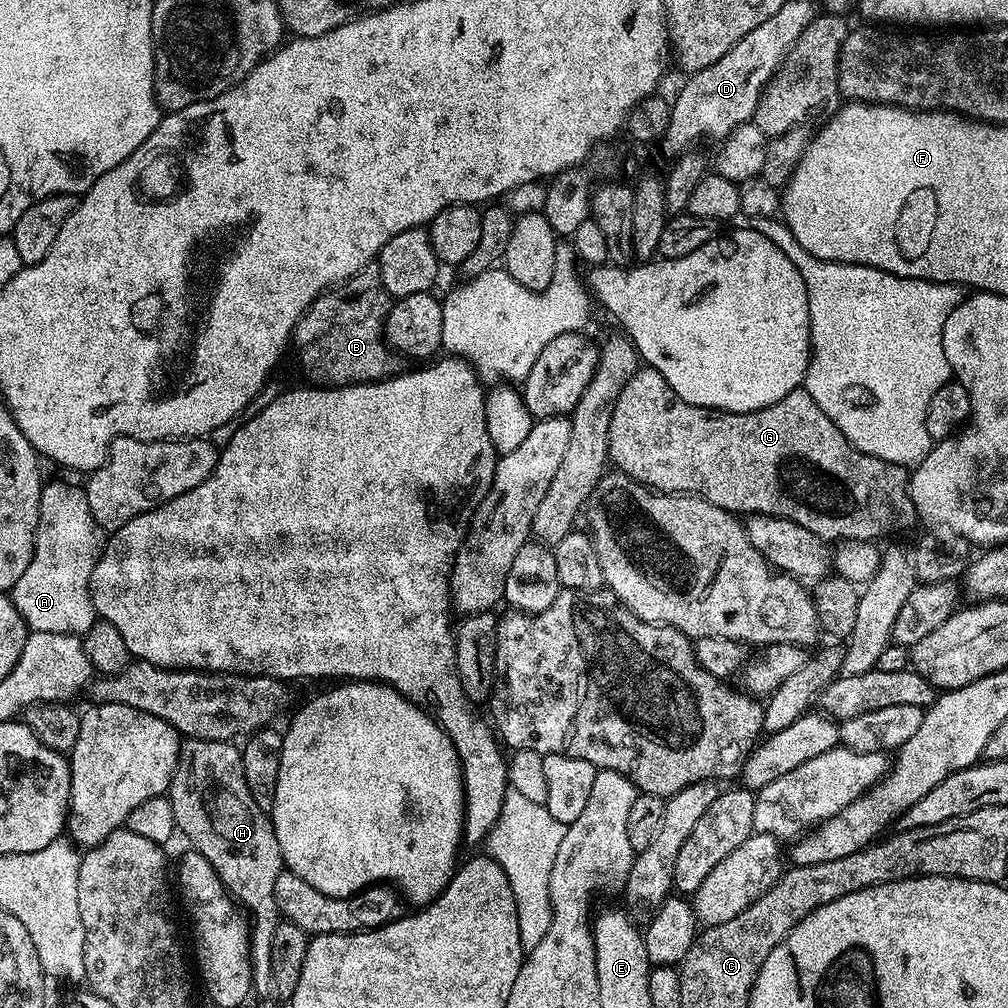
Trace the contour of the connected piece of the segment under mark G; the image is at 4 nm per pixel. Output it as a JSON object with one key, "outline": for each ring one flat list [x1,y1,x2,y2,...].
{"outline":[[642,366,626,382,626,390,618,398,618,406,614,406,614,418,610,420,610,446,608,447,608,458,613,465,617,464,625,473,625,477,635,480,637,484,646,484,649,488,658,492,671,492,686,496,700,496,703,500,714,502,722,510,733,514,750,516,781,516,790,522,798,522,798,526,806,526,818,538,825,542,843,542,846,540,859,540,861,542,879,541,879,536,892,536,895,532,904,532,912,523,918,520,916,507,912,501,912,495,908,489,910,472,905,465,886,462,882,458,874,458,870,454,862,454,862,450,853,448,851,442,844,437,842,430,822,414,818,402,810,398,810,394,803,387,795,388,782,402,774,406,766,406,757,412,718,412,698,406,690,406,690,402,682,402,674,390,670,390,670,382,658,374,658,370]]}

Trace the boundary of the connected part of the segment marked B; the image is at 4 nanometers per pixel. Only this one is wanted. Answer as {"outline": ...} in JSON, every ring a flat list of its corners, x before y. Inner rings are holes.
{"outline":[[376,262,319,296,304,311,294,333,294,348,296,344,300,364,312,379,309,381,320,386,370,384,393,375,398,356,384,338,384,323,393,303]]}

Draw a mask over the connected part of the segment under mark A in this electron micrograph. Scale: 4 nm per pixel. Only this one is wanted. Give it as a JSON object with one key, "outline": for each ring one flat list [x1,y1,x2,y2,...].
{"outline":[[52,480,40,489,40,513,36,527,36,549,26,574,10,593,16,609,22,614,24,623,33,632,70,632,83,637,97,622,96,607,92,601,92,575,94,566,100,561,102,551,102,529,96,525,94,514,90,514,90,502,83,487,78,483,67,484,64,480]]}

